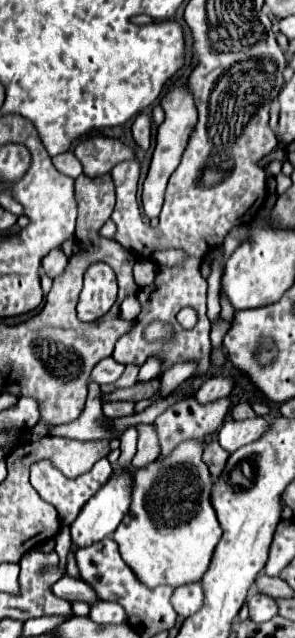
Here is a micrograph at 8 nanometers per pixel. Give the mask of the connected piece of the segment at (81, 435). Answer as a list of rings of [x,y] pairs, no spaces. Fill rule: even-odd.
[[[90,383],[88,385],[88,399],[86,399],[86,407],[80,413],[80,417],[64,427],[56,427],[56,431],[52,431],[52,435],[58,437],[72,437],[78,441],[112,441],[118,437],[118,433],[114,433],[114,429],[110,427],[110,423],[106,421],[106,417],[102,415],[102,397],[101,389],[98,383]]]

